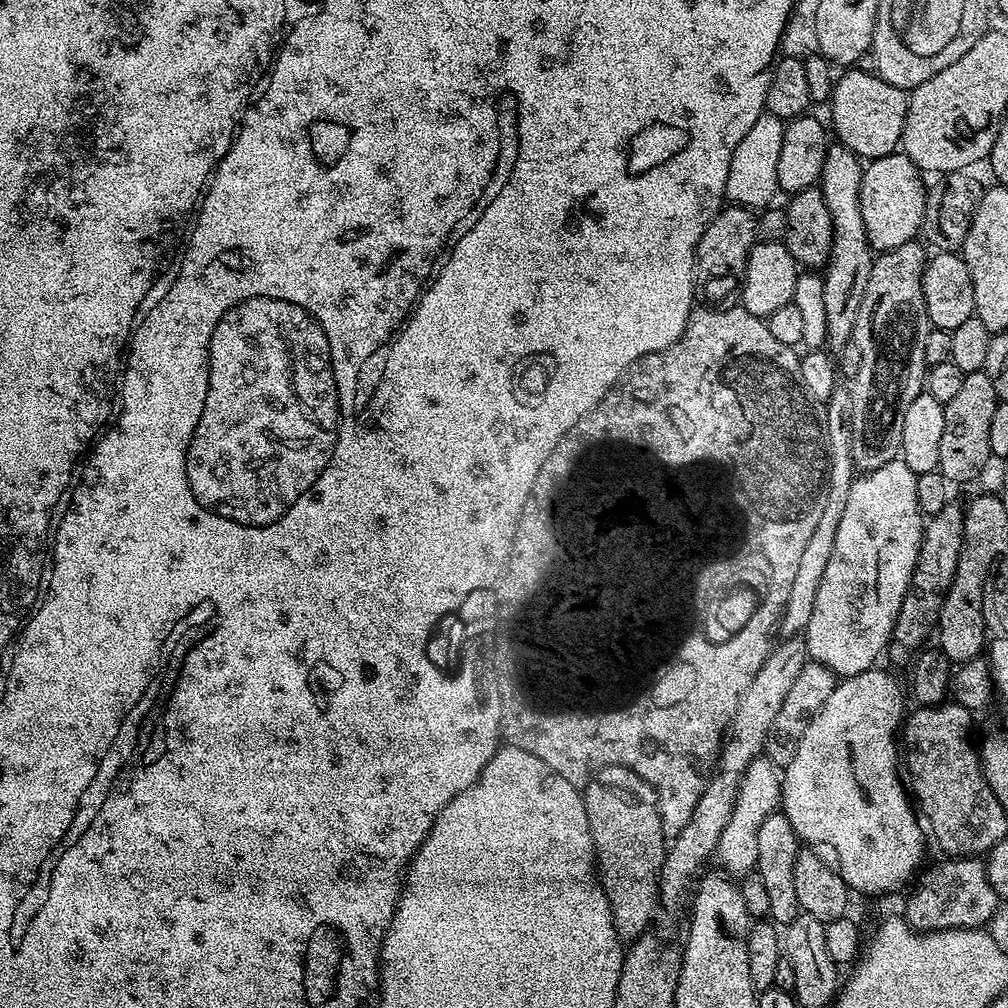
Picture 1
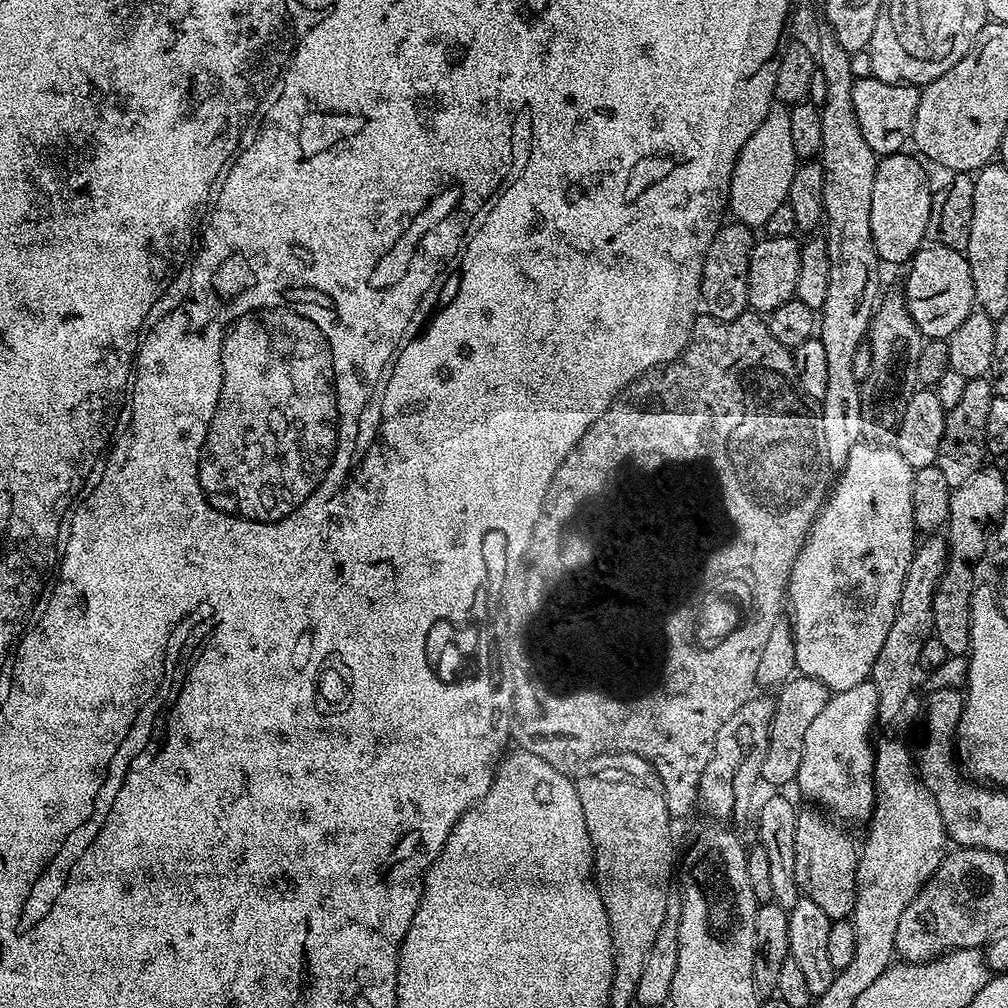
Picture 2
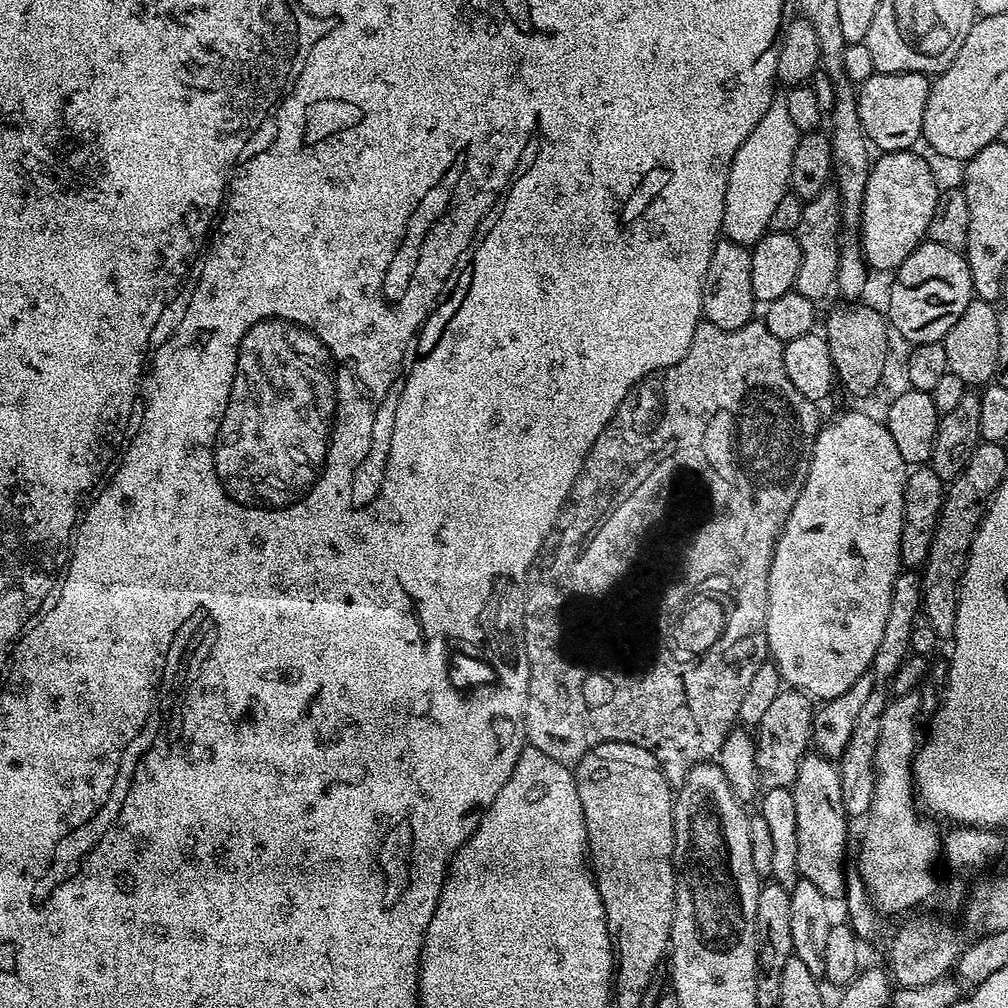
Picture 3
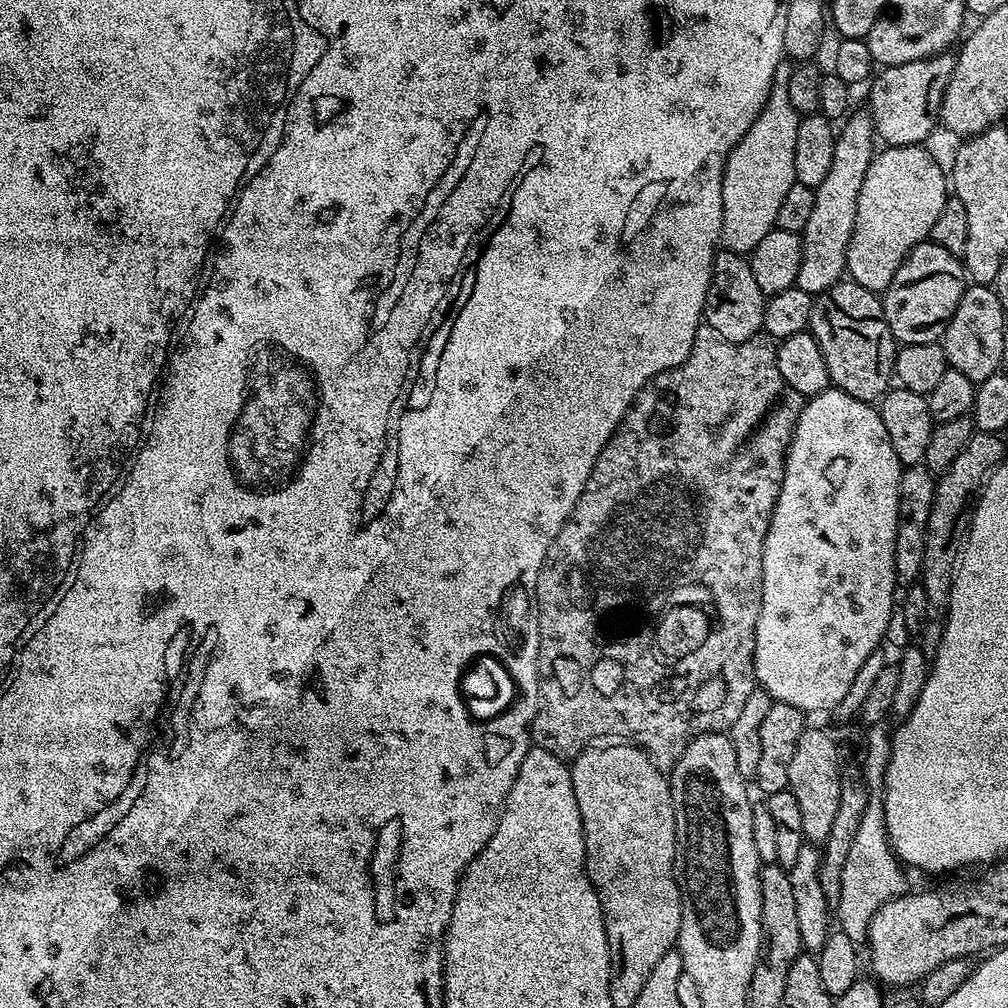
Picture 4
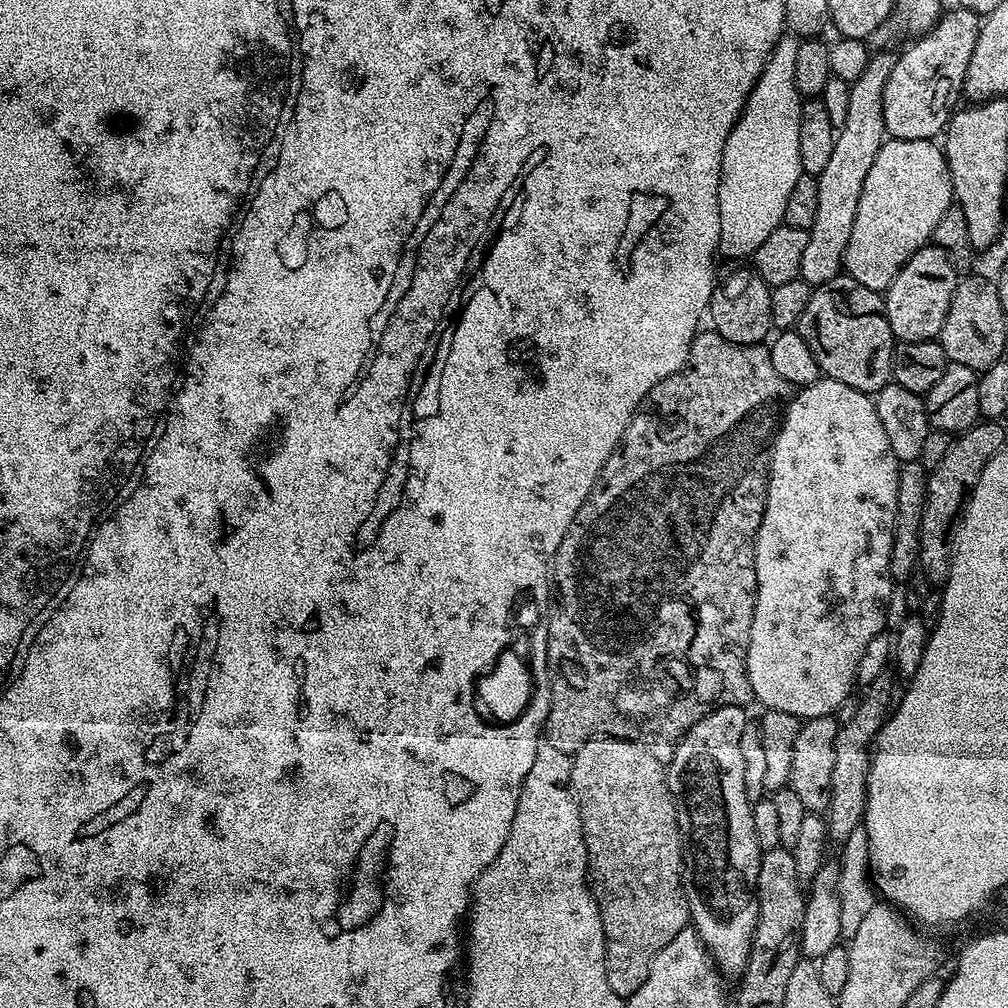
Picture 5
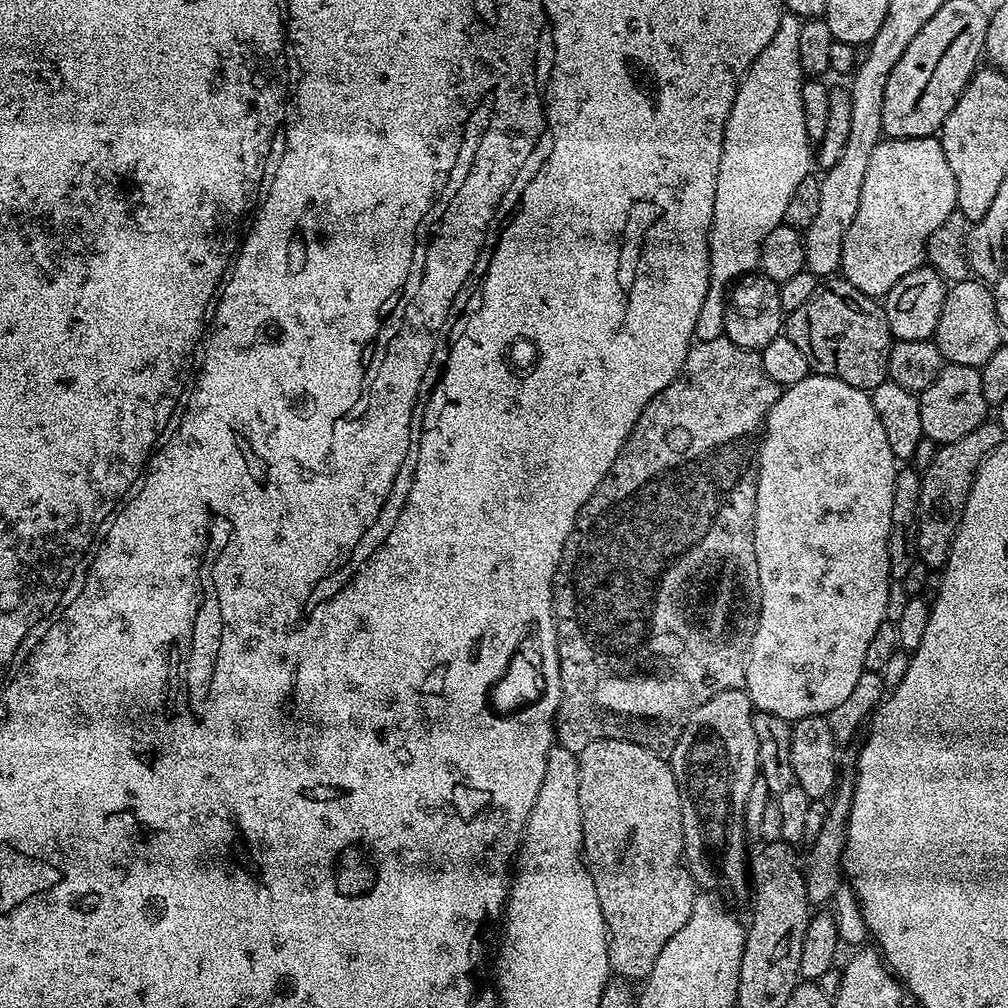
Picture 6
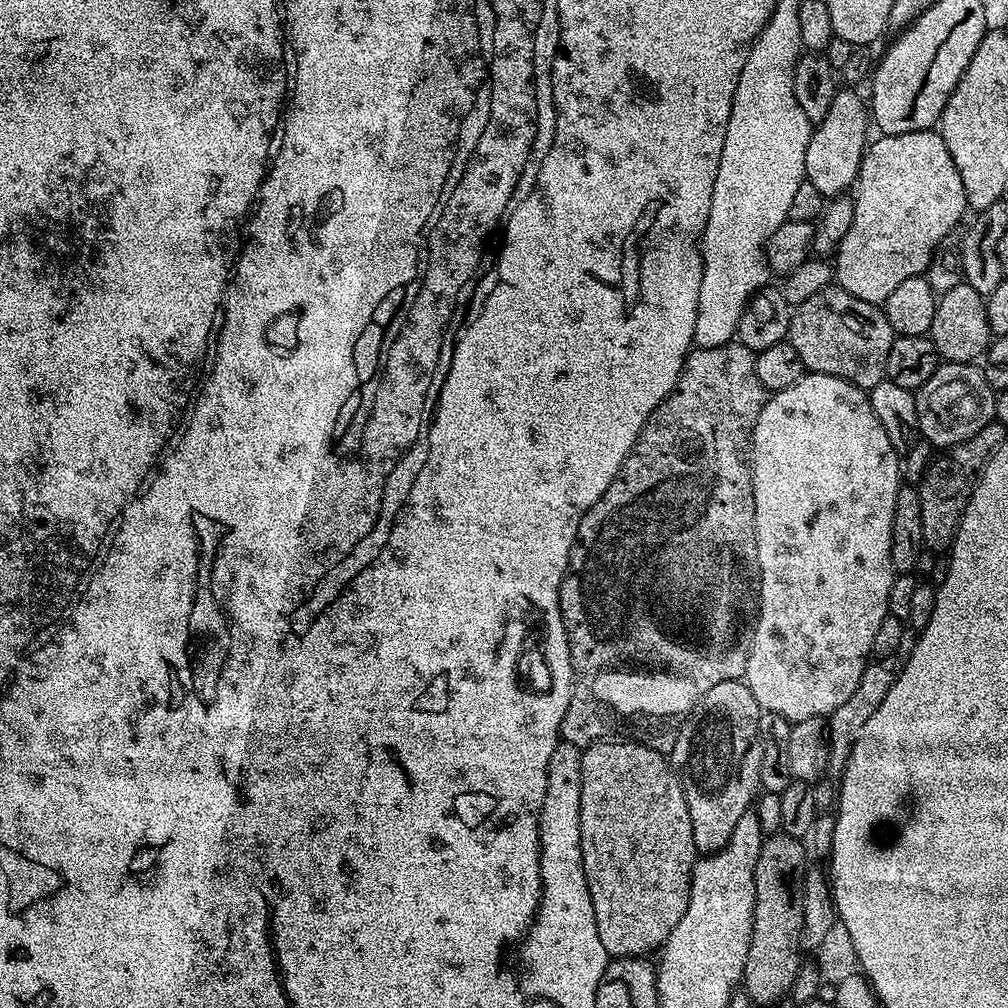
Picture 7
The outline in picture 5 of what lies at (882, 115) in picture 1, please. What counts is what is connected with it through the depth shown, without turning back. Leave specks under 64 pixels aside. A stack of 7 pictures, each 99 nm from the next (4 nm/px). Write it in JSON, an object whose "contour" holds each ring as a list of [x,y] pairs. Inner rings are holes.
{"contour":[[[953,8],[953,12],[945,11],[936,26],[925,35],[913,39],[909,43],[912,45],[897,55],[894,70],[890,70],[890,82],[886,82],[884,95],[884,131],[893,140],[932,140],[939,137],[945,131],[953,111],[952,100],[961,99],[970,54],[974,54],[974,42],[978,42],[982,20],[969,8]]]}

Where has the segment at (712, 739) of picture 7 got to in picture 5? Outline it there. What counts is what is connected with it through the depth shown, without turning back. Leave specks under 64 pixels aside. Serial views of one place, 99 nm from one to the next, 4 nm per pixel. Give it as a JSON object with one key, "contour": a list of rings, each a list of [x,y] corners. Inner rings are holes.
{"contour":[[[722,706],[715,708],[710,714],[706,714],[690,730],[684,733],[679,744],[676,746],[676,753],[671,760],[667,761],[666,771],[668,774],[668,789],[672,792],[672,800],[676,804],[676,817],[680,827],[680,838],[684,845],[684,893],[688,899],[688,915],[691,927],[695,928],[700,936],[700,941],[708,947],[708,953],[712,955],[717,968],[725,977],[739,977],[748,964],[748,955],[752,949],[754,930],[758,922],[758,898],[756,897],[756,883],[758,882],[758,870],[760,869],[760,858],[762,849],[758,838],[754,834],[754,818],[752,817],[753,801],[749,800],[746,794],[746,770],[742,762],[742,730],[750,727],[750,720],[744,713],[741,706]]]}

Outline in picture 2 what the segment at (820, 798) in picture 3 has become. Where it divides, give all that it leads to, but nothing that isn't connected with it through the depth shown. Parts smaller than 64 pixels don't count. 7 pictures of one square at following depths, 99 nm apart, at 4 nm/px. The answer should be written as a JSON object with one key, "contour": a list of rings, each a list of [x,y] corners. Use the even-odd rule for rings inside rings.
{"contour":[[[801,807],[797,811],[798,830],[794,830],[794,874],[800,887],[800,895],[815,902],[831,921],[849,919],[856,897],[857,841],[852,841],[839,828],[841,825],[825,815],[819,807],[804,807],[808,808]]]}

